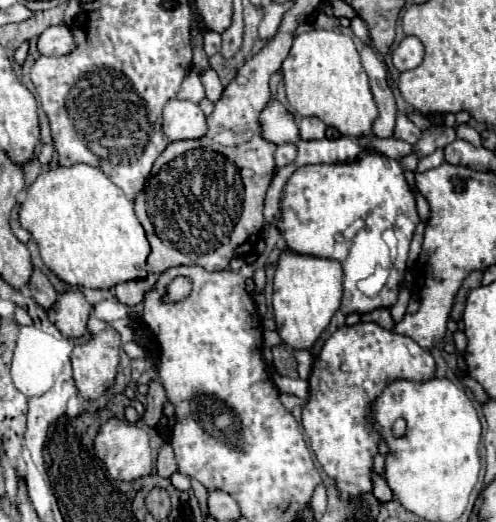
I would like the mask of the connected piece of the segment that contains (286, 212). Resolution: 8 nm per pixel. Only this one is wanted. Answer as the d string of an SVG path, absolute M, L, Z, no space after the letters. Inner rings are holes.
M363 152L351 164L301 166L285 182L281 204L281 218L277 222L277 228L283 234L289 252L309 254L317 258L333 258L341 262L341 312L345 316L353 312L367 314L377 308L391 308L397 302L397 292L401 288L407 268L409 244L419 222L415 198L397 160L379 152ZM359 218L365 224L363 230L359 230L351 240L345 238L345 230ZM387 228L391 228L399 240L397 264L387 260L389 250L381 238ZM377 264L391 266L391 278L377 298L367 298L357 290L357 280L373 274L373 268Z

